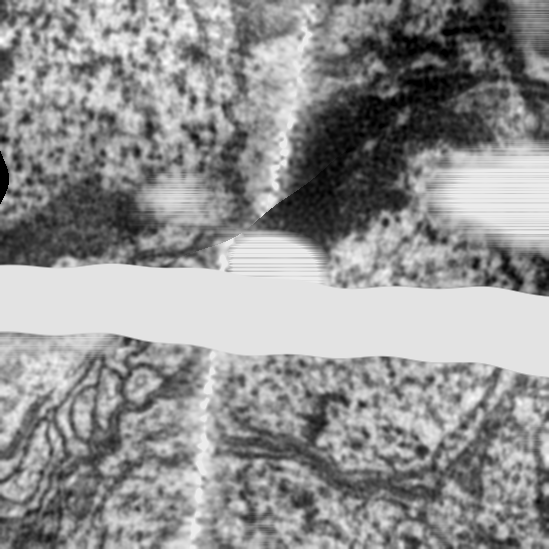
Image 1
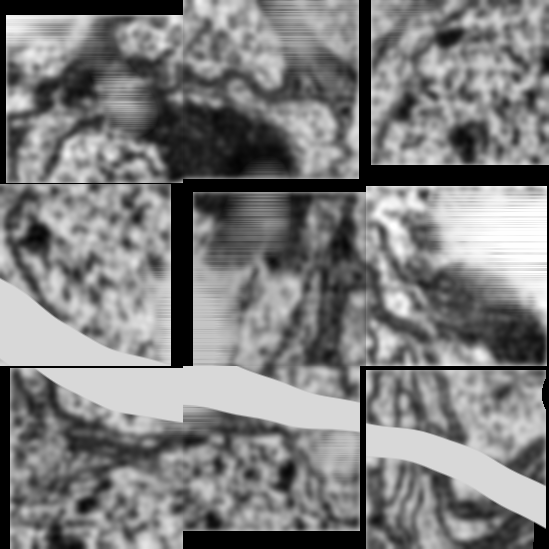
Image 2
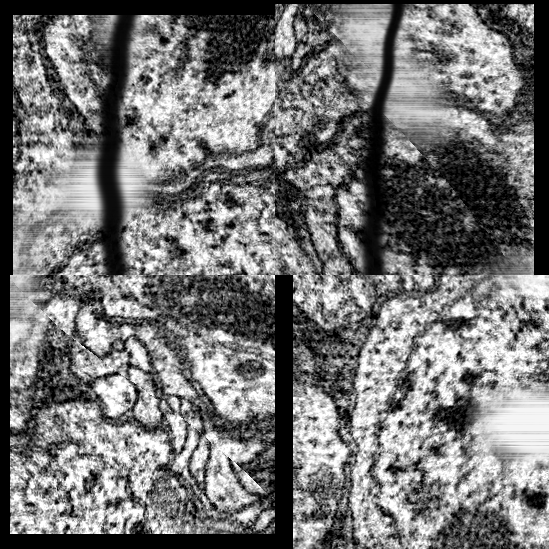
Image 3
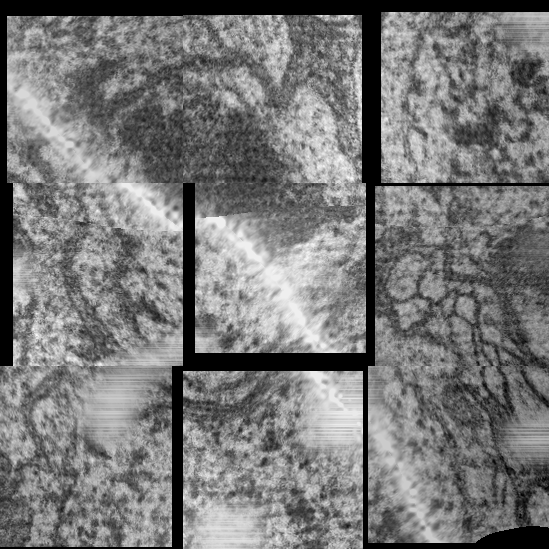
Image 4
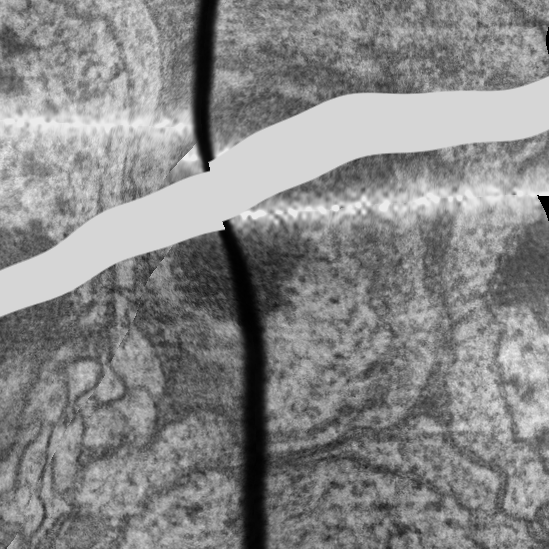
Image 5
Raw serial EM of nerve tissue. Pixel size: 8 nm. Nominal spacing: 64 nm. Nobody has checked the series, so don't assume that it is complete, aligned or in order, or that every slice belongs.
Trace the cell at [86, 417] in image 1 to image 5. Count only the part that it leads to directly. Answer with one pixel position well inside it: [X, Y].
[67, 445]

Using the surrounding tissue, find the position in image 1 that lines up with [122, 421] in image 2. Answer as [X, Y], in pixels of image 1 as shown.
[370, 455]

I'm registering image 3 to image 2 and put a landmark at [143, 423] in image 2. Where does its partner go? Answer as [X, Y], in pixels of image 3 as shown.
[169, 170]

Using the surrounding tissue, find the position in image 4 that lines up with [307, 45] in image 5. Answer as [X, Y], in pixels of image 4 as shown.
[177, 58]

